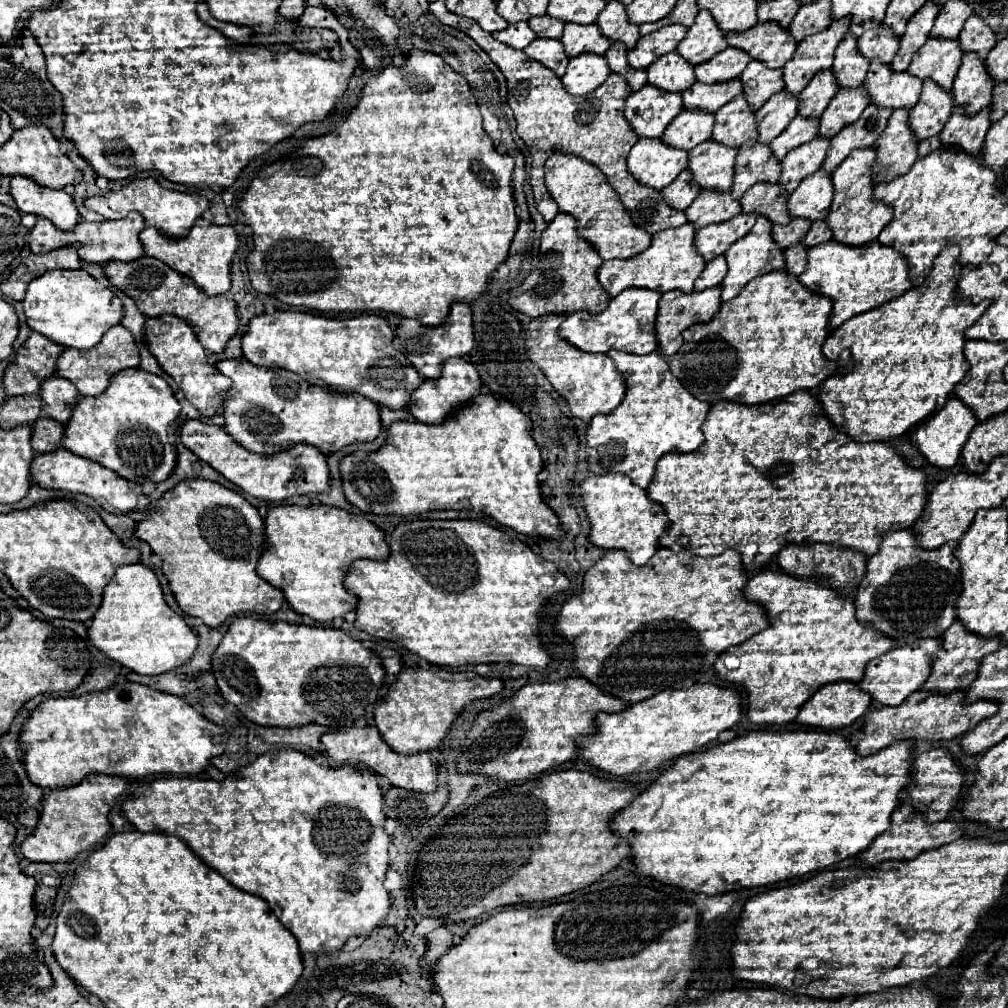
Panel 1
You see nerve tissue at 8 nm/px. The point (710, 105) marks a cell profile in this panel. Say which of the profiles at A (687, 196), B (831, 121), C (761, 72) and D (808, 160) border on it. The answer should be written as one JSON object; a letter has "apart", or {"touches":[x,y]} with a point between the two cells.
{"A":"apart","B":"apart","C":{"touches":[741,86]},"D":"apart"}

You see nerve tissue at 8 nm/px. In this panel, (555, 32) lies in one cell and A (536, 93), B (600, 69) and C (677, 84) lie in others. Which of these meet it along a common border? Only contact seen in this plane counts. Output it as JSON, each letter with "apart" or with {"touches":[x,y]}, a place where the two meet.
{"A":"apart","B":"apart","C":"apart"}

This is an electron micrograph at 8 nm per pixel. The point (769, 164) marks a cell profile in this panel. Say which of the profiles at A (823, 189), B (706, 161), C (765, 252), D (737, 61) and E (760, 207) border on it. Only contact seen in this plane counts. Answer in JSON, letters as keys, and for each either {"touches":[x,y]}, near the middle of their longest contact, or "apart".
{"A":"apart","B":{"touches":[733,169]},"C":"apart","D":"apart","E":{"touches":[754,185]}}

